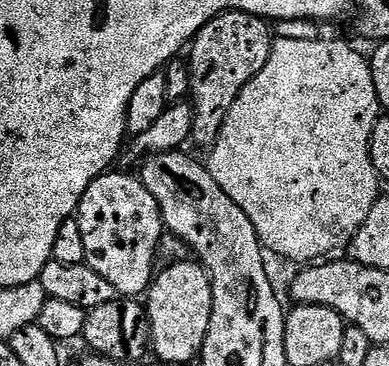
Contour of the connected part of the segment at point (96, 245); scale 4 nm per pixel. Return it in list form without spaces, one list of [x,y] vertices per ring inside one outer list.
[[[105,171],[86,190],[80,199],[80,207],[75,215],[78,244],[82,249],[83,263],[89,264],[114,290],[124,298],[140,298],[147,293],[153,279],[156,264],[156,247],[160,244],[160,235],[165,235],[164,218],[160,214],[160,207],[146,190],[143,179],[139,175],[127,176],[124,172]]]

